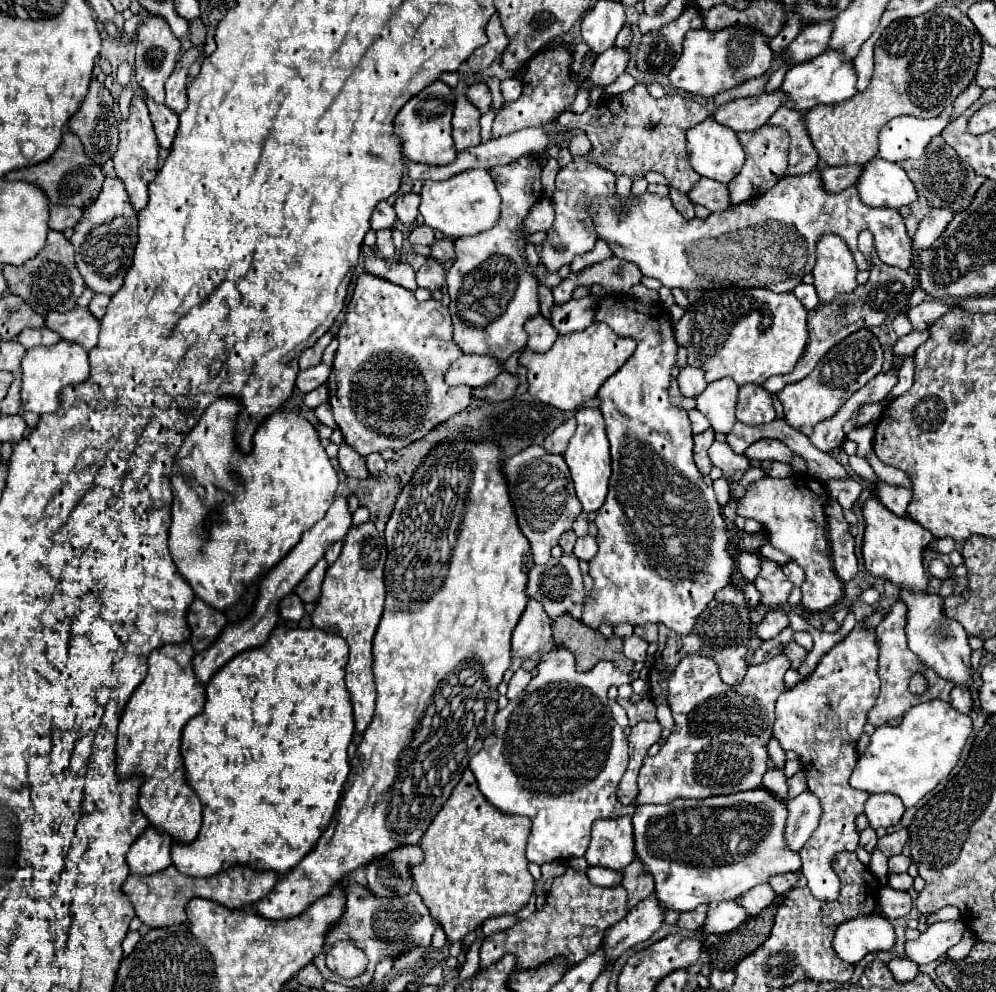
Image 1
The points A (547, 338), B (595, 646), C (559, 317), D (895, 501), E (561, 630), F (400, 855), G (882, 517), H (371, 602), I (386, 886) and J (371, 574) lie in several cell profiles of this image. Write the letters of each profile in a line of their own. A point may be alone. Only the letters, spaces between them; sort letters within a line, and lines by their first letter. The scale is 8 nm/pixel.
A
B E
C
D
F I
G
H J

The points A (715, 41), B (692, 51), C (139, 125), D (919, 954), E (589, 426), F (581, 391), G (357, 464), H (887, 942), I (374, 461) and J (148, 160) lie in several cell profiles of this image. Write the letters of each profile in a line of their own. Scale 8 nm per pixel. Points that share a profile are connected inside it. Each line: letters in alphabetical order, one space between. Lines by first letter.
A B
C J
D
E
F
G
H
I

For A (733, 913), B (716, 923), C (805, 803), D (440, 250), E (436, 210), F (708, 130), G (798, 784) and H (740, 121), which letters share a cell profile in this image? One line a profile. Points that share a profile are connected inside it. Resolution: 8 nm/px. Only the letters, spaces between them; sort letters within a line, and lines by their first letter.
A B
C
D
E
F
G
H

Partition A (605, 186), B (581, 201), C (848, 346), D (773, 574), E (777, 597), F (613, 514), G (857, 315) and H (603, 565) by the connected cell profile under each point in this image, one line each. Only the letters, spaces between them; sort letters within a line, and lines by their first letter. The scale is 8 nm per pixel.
A B
C
D E
F H
G

